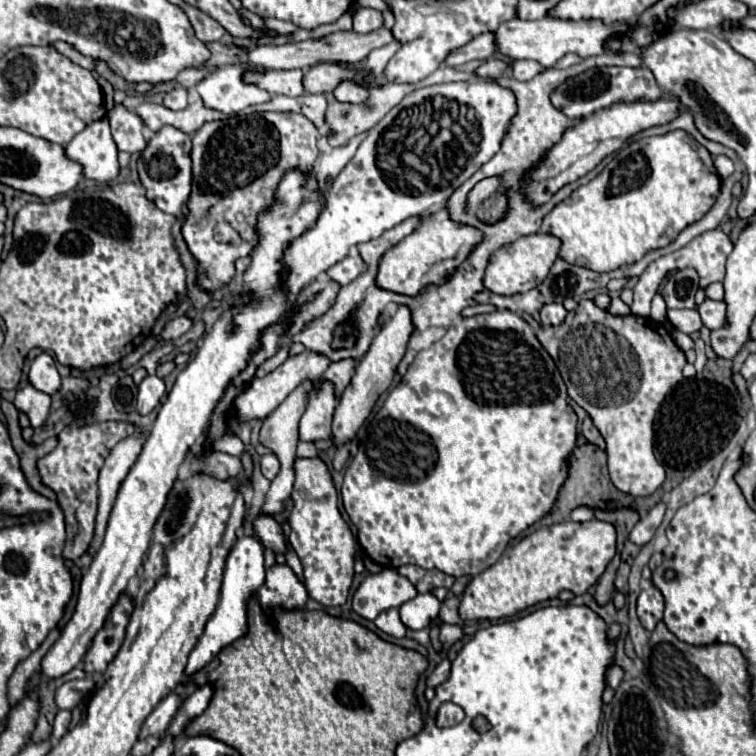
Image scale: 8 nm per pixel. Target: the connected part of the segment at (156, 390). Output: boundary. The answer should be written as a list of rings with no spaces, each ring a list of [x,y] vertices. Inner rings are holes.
[[[147,376],[139,384],[139,394],[137,394],[137,410],[141,414],[149,414],[159,402],[161,396],[165,394],[165,384],[157,376]]]

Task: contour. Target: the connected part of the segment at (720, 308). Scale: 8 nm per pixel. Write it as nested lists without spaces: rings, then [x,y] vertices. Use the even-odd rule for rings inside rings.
[[[705,300],[703,304],[697,306],[703,324],[709,330],[717,330],[721,326],[725,326],[725,302],[715,302],[715,300]]]

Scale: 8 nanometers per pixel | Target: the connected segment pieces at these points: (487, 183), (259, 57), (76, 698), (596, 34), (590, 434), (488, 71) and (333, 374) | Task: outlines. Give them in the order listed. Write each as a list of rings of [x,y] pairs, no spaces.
[[[487,176],[487,178],[479,180],[479,182],[471,188],[471,192],[467,194],[467,208],[471,208],[471,212],[477,212],[479,206],[481,206],[481,202],[483,202],[485,198],[489,198],[499,186],[501,186],[501,184],[499,184],[499,176]]]
[[[379,28],[379,30],[369,32],[369,34],[355,34],[351,30],[351,32],[337,32],[337,34],[319,38],[319,40],[305,40],[305,42],[283,44],[283,46],[255,46],[247,54],[249,54],[249,62],[253,62],[257,66],[265,66],[269,70],[307,70],[307,68],[321,64],[321,62],[357,64],[357,62],[365,60],[371,50],[381,48],[393,40],[395,38],[391,36],[389,28]]]
[[[89,676],[83,678],[83,680],[65,682],[65,684],[57,690],[55,702],[57,702],[57,706],[63,708],[63,710],[73,710],[73,708],[77,708],[77,706],[83,702],[83,698],[85,698],[89,692],[93,692],[93,688],[95,688],[95,682],[93,682],[93,678],[89,678]]]
[[[543,18],[543,20],[509,20],[507,24],[499,24],[499,28],[495,30],[495,44],[499,44],[499,54],[511,58],[511,60],[537,60],[543,66],[553,66],[561,56],[573,52],[581,58],[589,58],[589,56],[597,56],[603,54],[603,44],[605,40],[613,34],[613,32],[623,32],[625,30],[625,22],[613,24],[613,26],[605,26],[599,20],[579,20],[579,22],[571,22],[571,20],[559,20],[559,18]]]
[[[589,416],[583,420],[581,432],[583,432],[583,436],[585,436],[585,438],[587,438],[591,444],[597,444],[599,448],[605,448],[605,440],[603,440],[601,432],[595,428],[595,424],[593,424],[593,420],[591,420]]]
[[[491,58],[487,60],[483,66],[479,66],[475,72],[479,76],[491,76],[491,78],[499,78],[501,74],[505,74],[505,68],[509,68],[509,60],[501,60],[501,58]]]
[[[345,358],[345,360],[339,360],[339,362],[333,362],[327,372],[323,374],[325,380],[331,380],[335,384],[335,392],[337,396],[341,396],[341,392],[347,388],[347,384],[351,382],[351,376],[355,372],[355,366],[357,366],[357,360],[351,360],[351,358]]]

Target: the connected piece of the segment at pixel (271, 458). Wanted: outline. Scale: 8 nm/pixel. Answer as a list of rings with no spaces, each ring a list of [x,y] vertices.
[[[265,454],[261,456],[261,472],[265,478],[273,480],[279,474],[279,460],[275,454]]]

